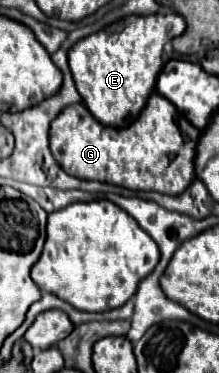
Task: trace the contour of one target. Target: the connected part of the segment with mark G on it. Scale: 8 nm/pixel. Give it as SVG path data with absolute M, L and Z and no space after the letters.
M152 94L146 108L138 116L136 122L132 122L128 128L110 128L100 124L90 110L84 104L72 104L56 116L50 128L50 148L56 156L58 164L68 172L70 176L82 178L82 180L98 180L108 182L116 186L124 186L128 190L152 190L168 196L182 194L196 178L194 172L194 158L196 158L196 146L200 140L200 130L194 128L180 112L176 112L176 106L166 100L160 94Z

